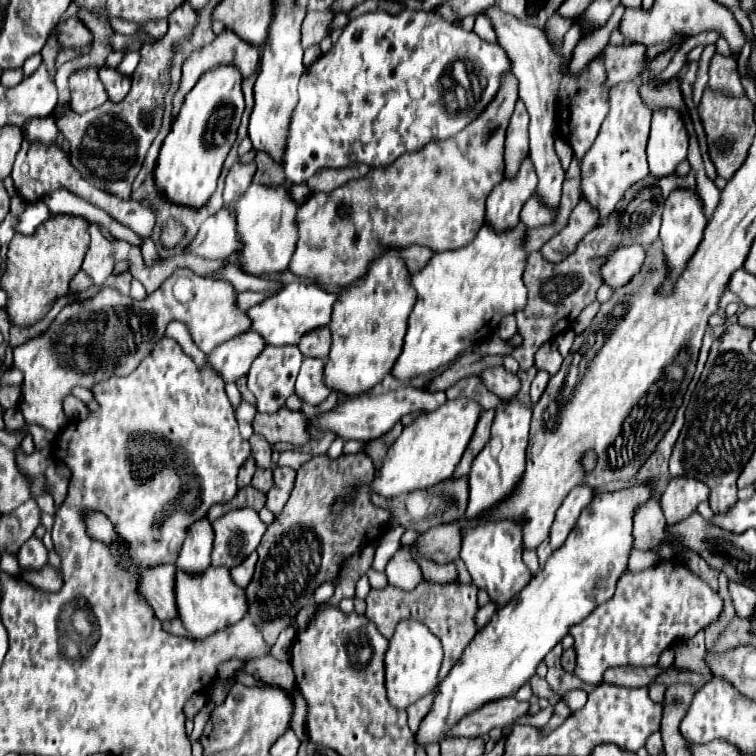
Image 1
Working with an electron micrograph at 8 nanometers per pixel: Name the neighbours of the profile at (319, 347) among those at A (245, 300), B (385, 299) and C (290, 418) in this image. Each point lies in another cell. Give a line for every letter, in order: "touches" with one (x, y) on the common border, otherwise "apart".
A: apart
B: touches (330, 343)
C: apart

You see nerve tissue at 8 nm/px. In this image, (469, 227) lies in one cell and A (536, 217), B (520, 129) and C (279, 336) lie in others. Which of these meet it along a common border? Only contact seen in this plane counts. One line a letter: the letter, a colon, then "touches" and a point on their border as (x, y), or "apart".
A: apart
B: touches (504, 138)
C: touches (314, 282)

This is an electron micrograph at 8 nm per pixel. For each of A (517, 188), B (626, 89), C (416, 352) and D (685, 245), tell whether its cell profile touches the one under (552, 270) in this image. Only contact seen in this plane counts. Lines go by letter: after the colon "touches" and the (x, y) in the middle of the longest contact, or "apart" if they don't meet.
A: apart
B: touches (621, 199)
C: touches (524, 285)
D: touches (673, 191)

